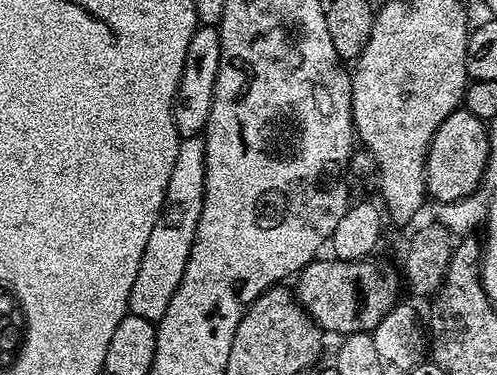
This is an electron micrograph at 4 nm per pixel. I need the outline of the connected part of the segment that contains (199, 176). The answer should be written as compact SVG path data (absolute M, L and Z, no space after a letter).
M204 137L181 138L179 152L173 159L175 168L171 168L171 180L167 180L165 203L159 212L159 220L155 220L155 228L144 235L145 243L140 247L143 260L139 260L139 276L135 276L135 284L131 284L129 297L128 313L154 324L161 321L163 312L167 312L167 304L171 304L171 296L175 296L179 280L183 280L187 260L191 256L191 244L199 228L199 212L203 212L205 195Z

